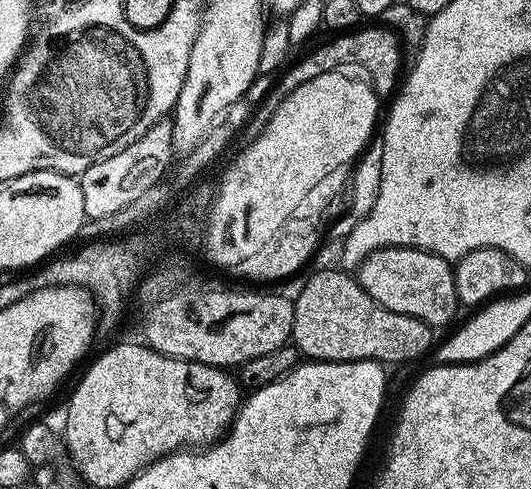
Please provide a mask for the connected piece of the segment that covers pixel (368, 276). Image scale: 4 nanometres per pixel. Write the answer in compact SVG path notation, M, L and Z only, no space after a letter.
M388 245L385 249L375 249L360 264L358 280L370 299L382 307L398 311L398 315L410 315L436 331L450 324L458 310L453 266L424 249L411 249L408 245Z

